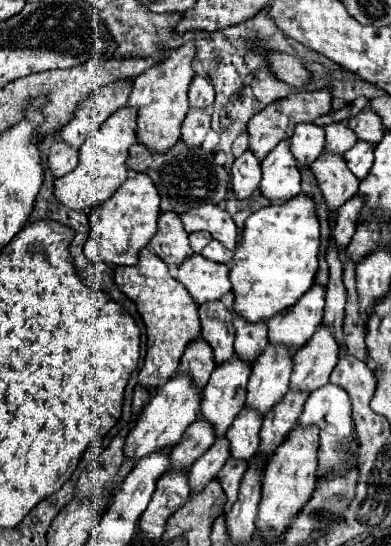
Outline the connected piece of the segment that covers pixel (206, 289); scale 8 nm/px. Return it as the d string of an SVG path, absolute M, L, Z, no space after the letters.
M194 254L178 268L176 280L184 284L192 300L200 306L220 300L226 292L230 292L232 286L228 284L228 268L230 266L226 264L212 264L200 254Z

